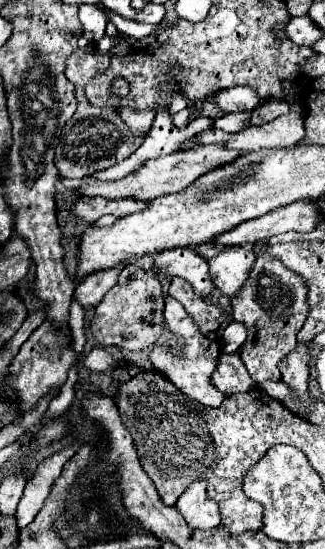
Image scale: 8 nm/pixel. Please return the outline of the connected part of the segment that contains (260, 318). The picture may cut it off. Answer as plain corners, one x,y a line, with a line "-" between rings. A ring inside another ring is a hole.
258,241
252,249
256,255
254,267
250,269
250,275
242,285
242,291
238,291
234,299
230,299
232,319
244,323
248,329
248,337
246,343
242,345
240,355
252,379
256,383
268,379
280,381
282,373
278,371
278,363
298,345
296,333
300,331
308,315
308,303
306,303
308,289
306,281
300,275
286,269
282,261
270,257
264,241

